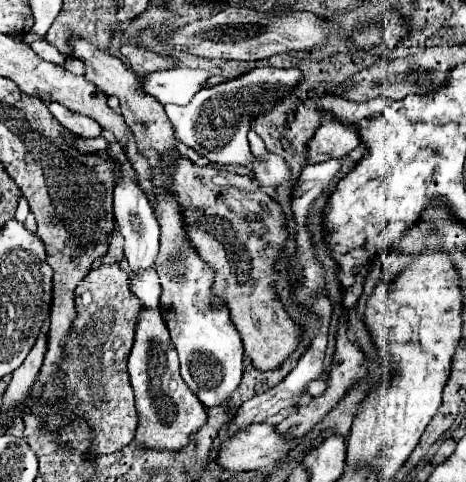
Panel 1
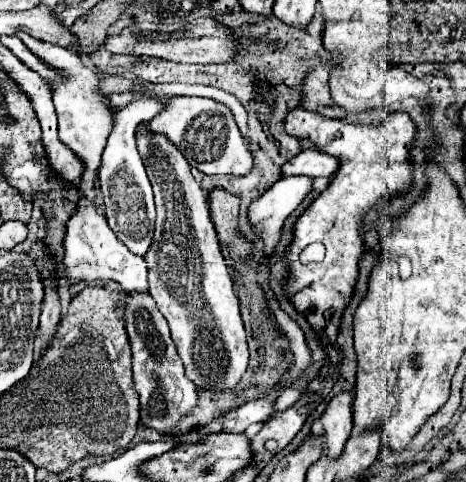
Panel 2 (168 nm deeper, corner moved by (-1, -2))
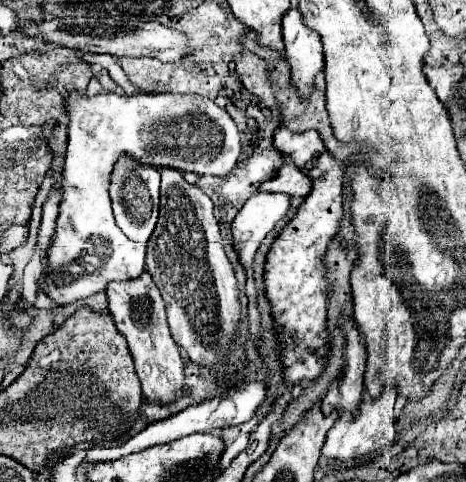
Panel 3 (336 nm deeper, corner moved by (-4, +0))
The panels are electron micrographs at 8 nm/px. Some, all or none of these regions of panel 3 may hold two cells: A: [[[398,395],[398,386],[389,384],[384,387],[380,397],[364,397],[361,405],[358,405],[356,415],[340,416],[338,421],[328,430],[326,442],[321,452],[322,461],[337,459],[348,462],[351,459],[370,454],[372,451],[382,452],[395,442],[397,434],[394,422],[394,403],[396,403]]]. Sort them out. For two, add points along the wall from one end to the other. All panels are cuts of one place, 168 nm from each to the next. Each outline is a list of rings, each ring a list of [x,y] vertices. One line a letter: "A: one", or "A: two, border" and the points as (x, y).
A: one

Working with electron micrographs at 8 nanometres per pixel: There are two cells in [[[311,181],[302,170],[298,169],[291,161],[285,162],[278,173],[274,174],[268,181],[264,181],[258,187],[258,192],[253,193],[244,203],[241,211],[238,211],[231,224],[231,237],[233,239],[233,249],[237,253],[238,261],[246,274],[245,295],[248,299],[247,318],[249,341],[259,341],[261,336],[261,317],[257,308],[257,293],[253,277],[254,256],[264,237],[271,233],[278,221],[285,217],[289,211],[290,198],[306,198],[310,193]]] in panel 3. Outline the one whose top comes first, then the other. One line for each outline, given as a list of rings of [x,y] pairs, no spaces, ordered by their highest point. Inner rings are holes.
[[[291,161],[285,162],[278,173],[268,181],[264,181],[258,187],[258,192],[284,193],[290,198],[306,198],[310,193],[311,181],[302,170],[298,169]]]
[[[253,193],[244,203],[241,211],[238,211],[231,224],[231,237],[233,239],[233,249],[237,253],[238,261],[246,274],[245,295],[248,299],[247,318],[248,331],[250,333],[249,341],[259,341],[261,336],[261,317],[257,308],[257,293],[253,277],[254,256],[264,237],[271,233],[278,221],[285,217],[289,211],[290,196],[284,193]]]

